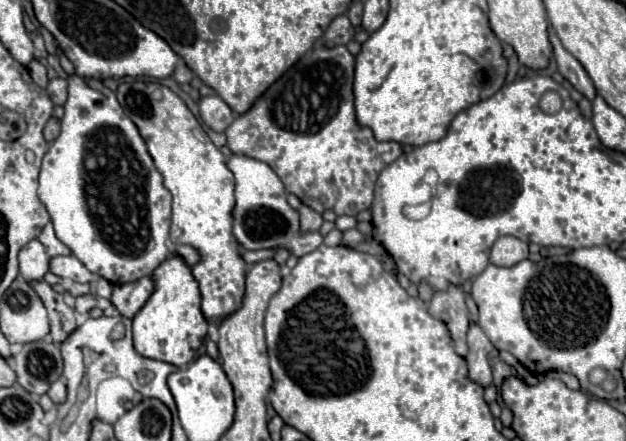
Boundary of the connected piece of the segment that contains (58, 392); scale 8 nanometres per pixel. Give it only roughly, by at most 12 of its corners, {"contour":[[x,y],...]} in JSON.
{"contour":[[63,380],[49,386],[47,396],[55,404],[63,402],[67,396]]}

